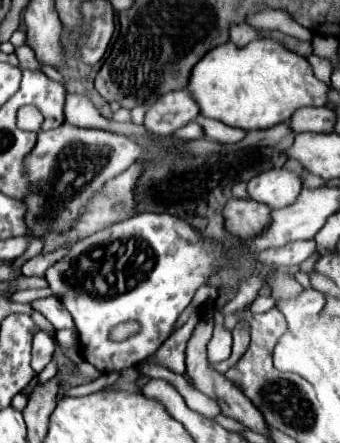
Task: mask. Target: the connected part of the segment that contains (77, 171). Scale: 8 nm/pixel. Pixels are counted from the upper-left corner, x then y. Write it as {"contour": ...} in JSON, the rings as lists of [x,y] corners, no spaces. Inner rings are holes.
{"contour":[[[62,123],[52,131],[40,131],[38,143],[26,159],[30,193],[24,203],[28,207],[26,223],[30,227],[30,235],[48,237],[52,231],[68,229],[84,203],[102,187],[102,183],[120,175],[120,171],[128,169],[128,165],[142,153],[144,147],[134,139],[102,129],[84,129]]]}

